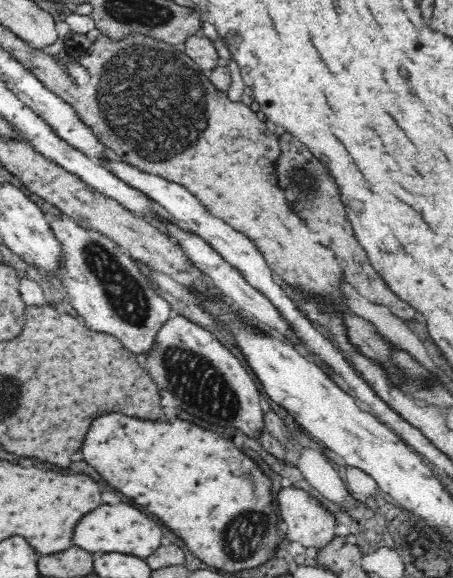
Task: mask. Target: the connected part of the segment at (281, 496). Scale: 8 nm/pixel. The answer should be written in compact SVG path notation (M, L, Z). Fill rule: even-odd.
M288 487L278 492L279 518L287 528L285 538L291 542L300 542L304 548L324 548L337 536L335 526L338 523L333 514L303 489Z

